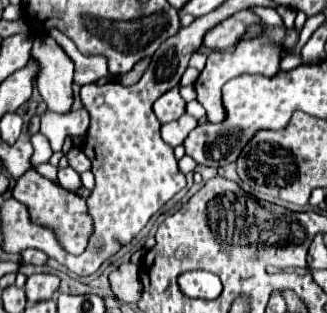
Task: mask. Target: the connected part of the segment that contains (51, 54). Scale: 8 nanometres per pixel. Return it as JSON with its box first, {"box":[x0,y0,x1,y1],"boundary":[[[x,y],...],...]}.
{"box":[31,36,73,114],"boundary":[[[37,36],[33,40],[31,58],[39,66],[35,84],[49,110],[67,114],[73,104],[73,60],[51,36]]]}

